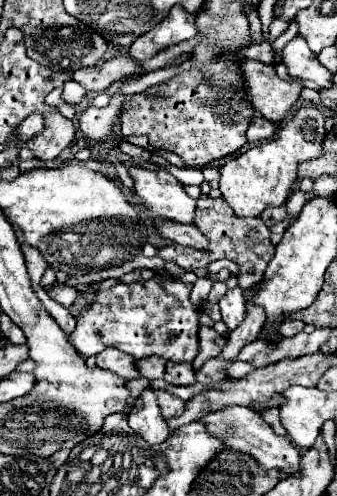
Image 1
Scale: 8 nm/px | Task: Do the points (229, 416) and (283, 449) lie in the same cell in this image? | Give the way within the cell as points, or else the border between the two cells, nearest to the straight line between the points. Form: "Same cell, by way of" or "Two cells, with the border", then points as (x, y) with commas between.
Same cell, by way of (256, 430)

